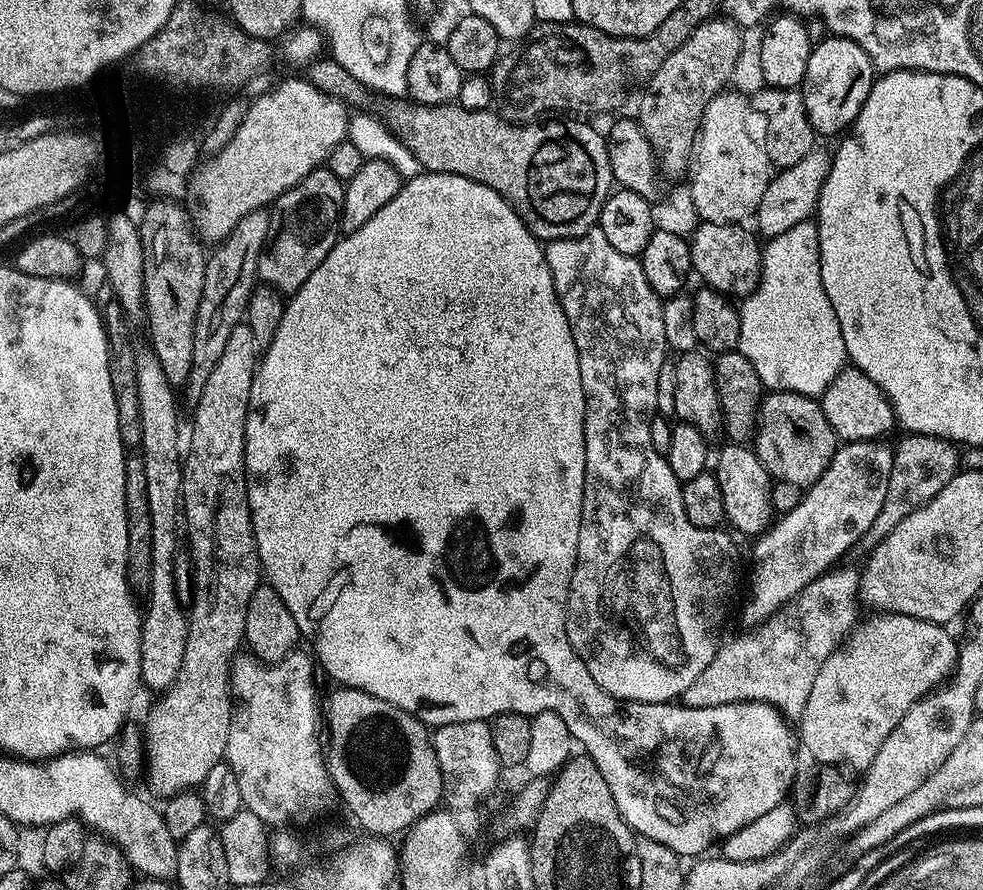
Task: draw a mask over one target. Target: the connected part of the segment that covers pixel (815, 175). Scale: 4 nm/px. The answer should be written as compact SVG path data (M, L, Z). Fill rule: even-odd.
M813 147L810 154L794 166L786 167L777 171L767 184L762 200L756 208L754 222L761 237L772 239L778 234L782 234L790 227L796 226L798 222L809 219L816 211L816 204L820 198L821 188L829 176L832 166L833 155L828 151L820 150L820 147Z

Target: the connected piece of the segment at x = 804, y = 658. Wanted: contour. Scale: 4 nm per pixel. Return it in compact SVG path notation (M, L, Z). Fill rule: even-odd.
M852 568L829 570L823 576L810 582L792 600L786 601L773 616L755 625L751 630L744 630L741 636L733 640L725 639L719 645L706 670L690 682L684 691L682 703L686 708L713 708L723 704L741 704L744 700L757 700L763 704L773 704L789 721L799 721L802 710L806 710L806 698L810 698L810 689L814 687L814 678L822 670L822 662L843 643L845 636L856 627L856 604L860 589L860 572Z

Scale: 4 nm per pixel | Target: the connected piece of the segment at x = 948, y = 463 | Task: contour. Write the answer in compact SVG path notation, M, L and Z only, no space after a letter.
M921 432L904 434L901 437L894 444L890 478L886 482L886 498L882 498L882 510L878 510L878 518L874 518L870 530L862 534L858 543L859 550L864 554L873 552L884 541L886 534L890 534L890 530L894 530L894 526L898 526L898 522L906 518L906 514L914 514L914 510L930 502L930 498L934 498L934 494L938 494L938 490L942 490L946 482L955 478L961 467L960 456L956 453L958 448L953 441Z

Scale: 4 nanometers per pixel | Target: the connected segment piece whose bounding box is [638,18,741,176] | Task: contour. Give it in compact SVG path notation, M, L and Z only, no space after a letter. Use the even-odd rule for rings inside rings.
M713 18L698 26L674 54L670 54L658 66L658 70L647 81L644 97L640 100L640 113L638 119L650 146L656 150L656 162L661 173L668 176L680 176L689 171L694 160L694 149L698 143L698 133L700 123L704 117L706 106L714 97L720 95L729 87L731 72L738 59L741 40L741 29L737 28L731 20L727 18Z

